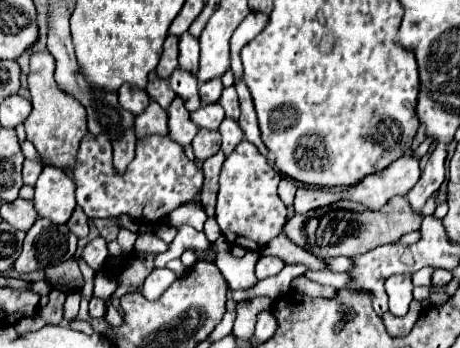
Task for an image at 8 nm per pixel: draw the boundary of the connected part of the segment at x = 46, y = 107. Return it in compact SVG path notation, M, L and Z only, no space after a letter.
M49 51L31 55L31 71L29 71L27 81L29 81L33 111L25 121L25 131L27 131L27 139L37 147L45 165L59 167L71 175L73 167L77 163L79 145L81 145L83 137L89 135L87 115L85 115L85 109L79 101L65 95L57 87L53 75L55 75L55 59Z

